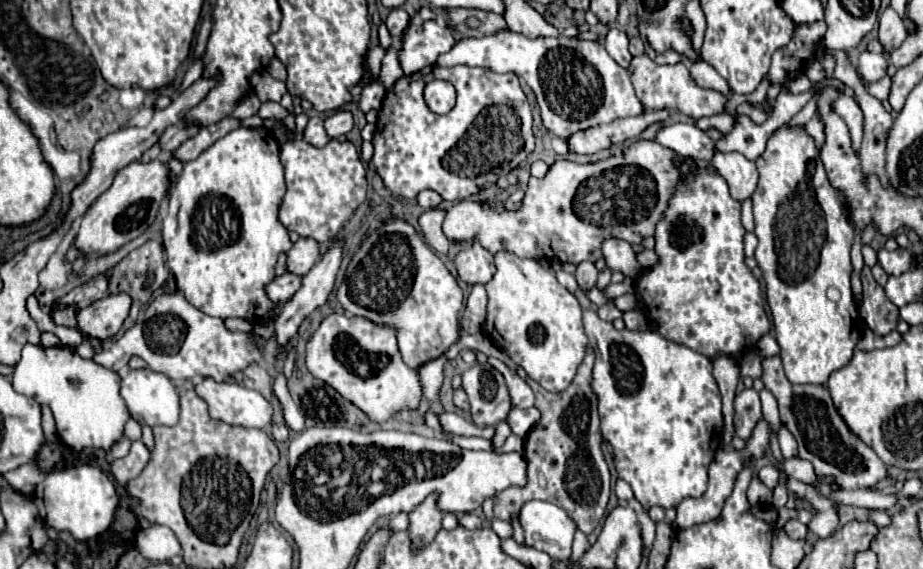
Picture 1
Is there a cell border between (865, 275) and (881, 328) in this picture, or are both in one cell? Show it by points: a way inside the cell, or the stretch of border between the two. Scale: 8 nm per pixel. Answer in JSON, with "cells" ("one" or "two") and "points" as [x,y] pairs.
{"cells":"one","points":[[867,302]]}

